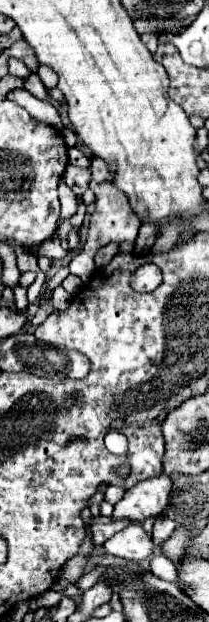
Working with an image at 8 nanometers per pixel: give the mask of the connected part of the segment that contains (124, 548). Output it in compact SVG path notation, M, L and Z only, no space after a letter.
M131 524L125 530L121 530L115 536L111 536L103 544L103 548L111 556L119 556L119 558L127 558L127 560L133 560L133 562L141 562L141 560L145 560L147 556L153 554L155 544L151 542L151 536L145 534L141 524Z

